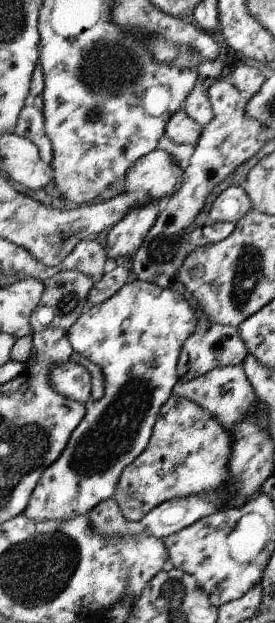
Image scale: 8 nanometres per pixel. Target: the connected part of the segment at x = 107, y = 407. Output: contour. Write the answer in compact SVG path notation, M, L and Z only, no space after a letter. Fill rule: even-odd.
M134 279L127 281L121 288L110 296L107 300L104 300L100 305L89 307L85 312L79 315L79 318L68 328L68 338L77 351L78 355L84 356L87 360L95 363L99 370L102 372L103 379L103 394L99 400L89 399L84 402L84 410L86 411L85 422L81 422L81 426L77 425L77 434L73 434L73 442L69 442L69 450L65 450L65 454L60 454L61 458L57 457L57 460L53 464L49 465L44 470L43 476L40 477L39 484L36 485L34 492L31 494L31 498L28 502L28 506L22 513L23 516L37 521L69 521L73 517L78 515L87 515L88 512L95 508L101 501L105 501L109 498L113 498L116 486L120 480L123 470L143 452L146 448L148 441L151 440L152 429L155 427L157 416L159 416L160 409L165 401L172 396L172 390L178 381L176 373L176 364L178 356L183 346L183 342L196 329L196 322L199 320L198 314L194 311L189 303L184 299L182 294L171 289L164 289L158 287L156 284Z

